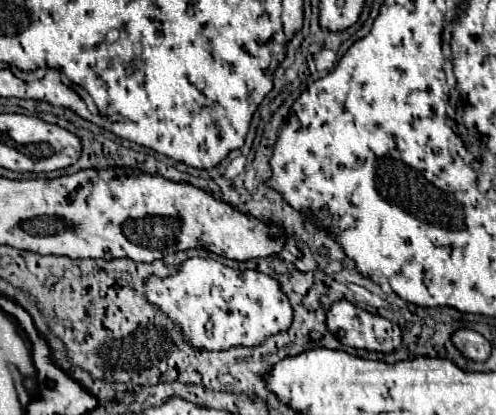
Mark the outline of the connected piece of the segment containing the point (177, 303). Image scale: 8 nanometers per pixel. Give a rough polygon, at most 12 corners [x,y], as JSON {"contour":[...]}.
{"contour":[[215,259],[149,277],[187,343],[223,351],[287,331],[273,277]]}

